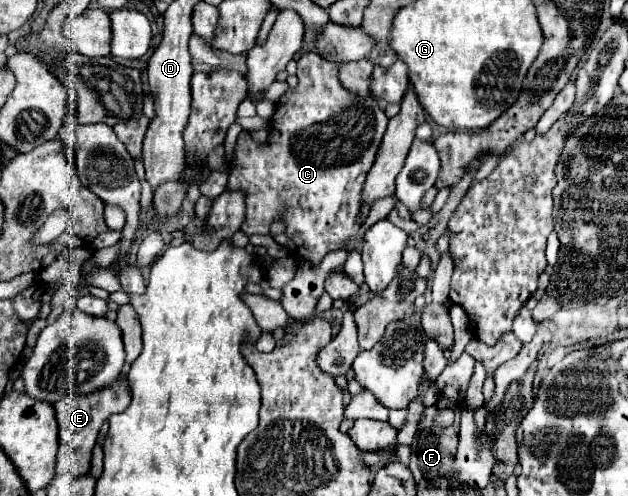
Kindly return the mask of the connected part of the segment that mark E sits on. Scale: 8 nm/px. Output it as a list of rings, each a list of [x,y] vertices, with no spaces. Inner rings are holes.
[[[117,380],[109,388],[97,390],[89,396],[67,396],[55,402],[55,412],[57,412],[57,422],[59,422],[59,452],[57,452],[57,466],[55,466],[55,476],[71,474],[71,476],[83,476],[87,474],[91,466],[91,450],[95,446],[97,434],[103,426],[103,422],[121,410],[125,410],[131,402],[131,392],[127,380]]]

